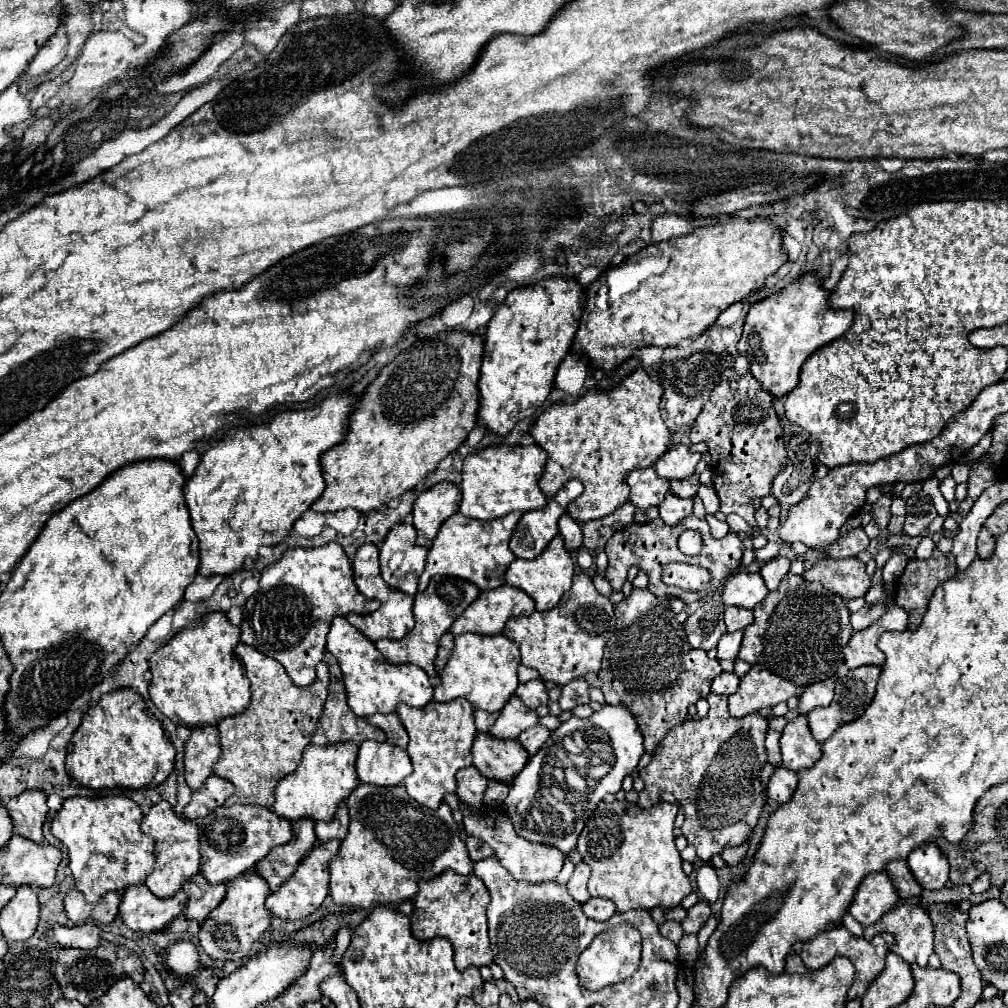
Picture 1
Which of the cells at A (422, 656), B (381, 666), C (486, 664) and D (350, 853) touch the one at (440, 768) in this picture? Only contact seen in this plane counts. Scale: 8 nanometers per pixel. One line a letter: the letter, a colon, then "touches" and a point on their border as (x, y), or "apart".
A: apart
B: touches (412, 705)
C: touches (454, 699)
D: touches (417, 800)

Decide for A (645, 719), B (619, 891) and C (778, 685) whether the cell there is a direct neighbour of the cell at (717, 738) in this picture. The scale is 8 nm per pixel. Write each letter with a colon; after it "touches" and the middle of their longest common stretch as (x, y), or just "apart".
A: touches (666, 733)
B: touches (646, 807)
C: touches (733, 715)

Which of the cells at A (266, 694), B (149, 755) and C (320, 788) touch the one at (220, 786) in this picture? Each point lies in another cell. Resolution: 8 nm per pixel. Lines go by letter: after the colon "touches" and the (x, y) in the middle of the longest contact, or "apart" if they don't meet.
A: touches (229, 781)
B: apart
C: apart

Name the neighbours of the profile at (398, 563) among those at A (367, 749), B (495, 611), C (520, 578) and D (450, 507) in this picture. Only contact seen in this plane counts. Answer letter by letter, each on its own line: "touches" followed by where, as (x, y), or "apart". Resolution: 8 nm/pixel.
A: apart
B: apart
C: apart
D: touches (416, 535)

